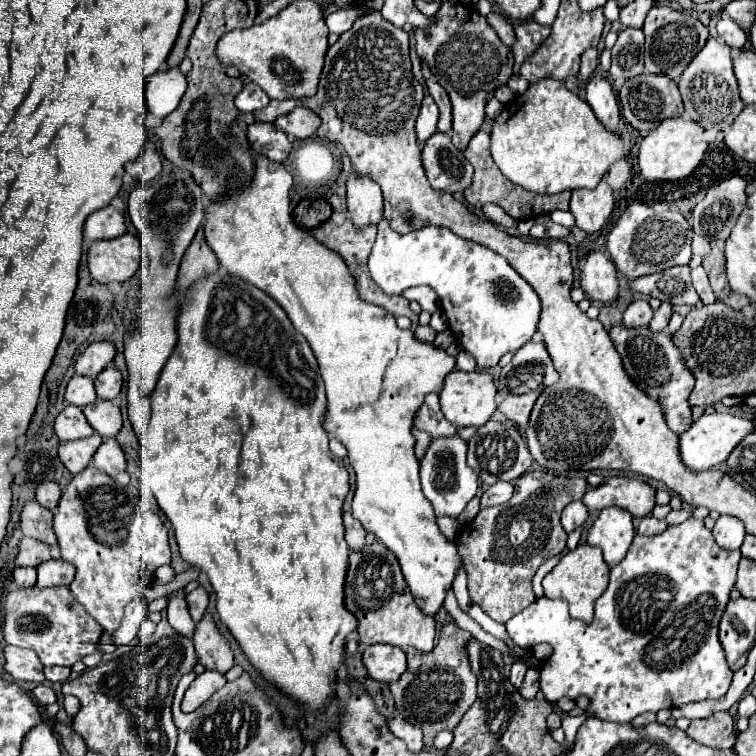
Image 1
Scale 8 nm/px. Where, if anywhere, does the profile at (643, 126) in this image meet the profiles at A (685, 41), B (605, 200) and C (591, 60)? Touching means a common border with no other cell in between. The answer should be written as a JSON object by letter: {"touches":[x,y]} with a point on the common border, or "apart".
{"A":{"touches":[662,73]},"B":"apart","C":"apart"}

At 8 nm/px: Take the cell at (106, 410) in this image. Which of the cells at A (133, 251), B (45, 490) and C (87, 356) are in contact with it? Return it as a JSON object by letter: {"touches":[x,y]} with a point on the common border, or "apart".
{"A":"apart","B":"apart","C":"apart"}

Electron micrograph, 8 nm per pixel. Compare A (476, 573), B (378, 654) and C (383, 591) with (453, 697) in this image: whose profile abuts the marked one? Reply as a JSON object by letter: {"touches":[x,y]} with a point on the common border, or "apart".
{"A":"apart","B":{"touches":[404,669]},"C":{"touches":[419,649]}}

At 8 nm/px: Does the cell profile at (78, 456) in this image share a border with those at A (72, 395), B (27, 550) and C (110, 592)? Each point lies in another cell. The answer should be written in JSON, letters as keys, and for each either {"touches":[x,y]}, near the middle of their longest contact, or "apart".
{"A":"apart","B":"apart","C":{"touches":[81,470]}}

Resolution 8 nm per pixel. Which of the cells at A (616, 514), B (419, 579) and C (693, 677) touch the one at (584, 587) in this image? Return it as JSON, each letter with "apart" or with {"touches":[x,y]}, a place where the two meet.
{"A":{"touches":[601,551]},"B":"apart","C":{"touches":[594,603]}}

